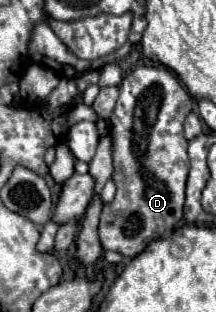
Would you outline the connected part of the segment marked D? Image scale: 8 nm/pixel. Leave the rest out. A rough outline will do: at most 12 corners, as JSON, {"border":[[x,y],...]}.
{"border":[[136,67],[108,121],[106,251],[136,257],[182,219],[192,97]]}

